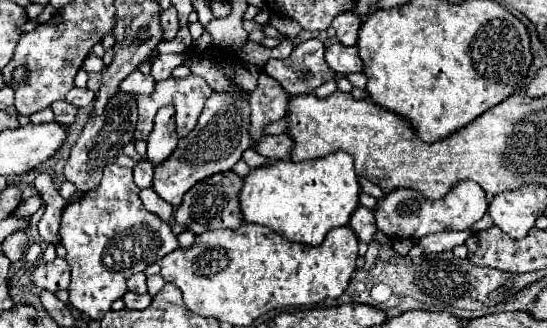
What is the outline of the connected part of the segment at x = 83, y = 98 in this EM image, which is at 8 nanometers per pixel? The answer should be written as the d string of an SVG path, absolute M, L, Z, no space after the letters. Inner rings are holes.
M73 88L67 92L67 98L65 102L77 106L77 108L83 108L83 106L89 106L93 102L95 94L89 90L89 88Z

